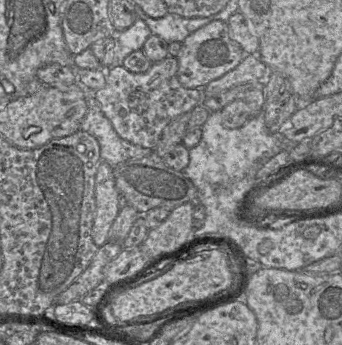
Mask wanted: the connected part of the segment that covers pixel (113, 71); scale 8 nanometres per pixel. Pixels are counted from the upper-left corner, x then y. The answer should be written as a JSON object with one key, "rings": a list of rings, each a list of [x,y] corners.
{"rings":[[[168,55],[163,60],[152,63],[144,73],[130,72],[123,65],[104,69],[106,69],[105,86],[92,92],[117,134],[124,140],[143,148],[153,150],[164,128],[203,100],[202,89],[186,88],[179,82],[176,57]]]}

